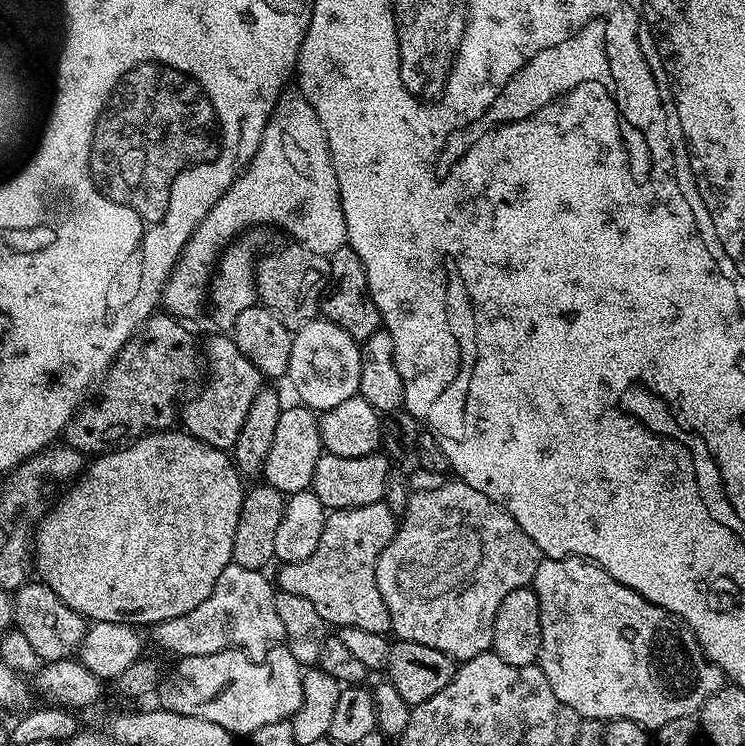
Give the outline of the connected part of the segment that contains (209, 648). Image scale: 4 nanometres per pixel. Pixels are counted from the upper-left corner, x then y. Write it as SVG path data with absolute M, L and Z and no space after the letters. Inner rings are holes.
M231 563L222 570L218 577L218 582L214 582L214 590L210 590L210 598L190 614L182 614L178 618L163 620L151 625L152 640L164 652L173 652L173 657L181 656L209 656L218 654L227 648L237 648L240 652L245 652L253 658L263 658L263 656L274 647L277 647L284 640L284 630L282 621L278 618L278 611L275 609L274 584L271 579L264 577L265 573L259 568L247 568Z

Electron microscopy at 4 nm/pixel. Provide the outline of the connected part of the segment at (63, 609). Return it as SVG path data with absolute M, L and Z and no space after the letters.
M26 582L16 589L12 596L12 619L14 628L26 636L28 642L37 652L41 661L66 660L75 657L84 641L86 621L78 615L50 586L42 582Z

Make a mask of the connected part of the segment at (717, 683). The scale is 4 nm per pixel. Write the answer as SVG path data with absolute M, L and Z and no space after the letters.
M568 556L564 560L541 559L536 576L532 579L530 587L536 591L540 617L542 618L542 646L540 647L540 658L538 667L546 674L546 682L550 682L550 690L558 694L558 702L570 706L577 716L586 720L633 720L649 730L659 730L666 726L666 722L674 722L674 718L686 718L696 716L704 703L725 683L726 677L714 661L705 656L700 649L700 643L696 635L688 628L687 624L671 616L664 608L651 604L642 594L622 586L604 568L598 567L591 560L585 560L579 556Z

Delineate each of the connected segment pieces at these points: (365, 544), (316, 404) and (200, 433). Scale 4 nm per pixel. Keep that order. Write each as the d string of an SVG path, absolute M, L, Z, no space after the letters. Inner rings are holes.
M371 504L370 506L358 506L357 508L337 508L329 511L324 517L324 529L322 538L318 538L318 550L310 554L310 558L302 558L302 562L293 564L280 564L280 573L274 576L279 591L286 594L298 594L306 598L321 614L328 626L341 628L357 628L358 630L370 630L371 632L392 632L392 619L390 610L382 598L375 578L375 568L378 566L378 558L384 545L394 538L398 527L397 513L390 511L387 504Z
M323 318L307 320L302 327L295 329L286 380L292 383L293 390L300 395L299 403L322 414L357 395L362 378L360 349L361 345L353 336L346 334L342 326Z
M216 335L220 336L209 338L208 348L206 344L208 381L205 382L204 389L188 405L183 405L182 428L189 436L198 438L210 446L231 450L242 430L242 422L246 422L250 402L254 402L254 398L260 393L262 377L254 364L238 350L231 335Z

